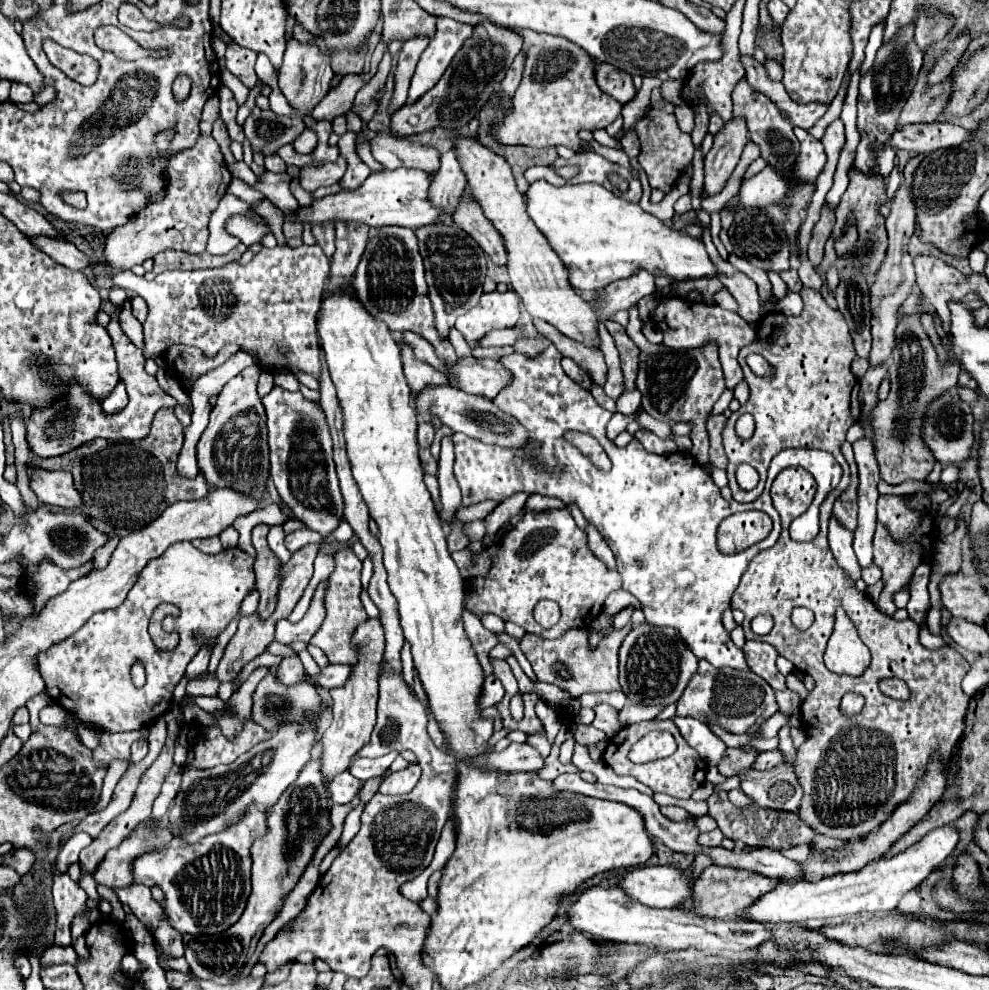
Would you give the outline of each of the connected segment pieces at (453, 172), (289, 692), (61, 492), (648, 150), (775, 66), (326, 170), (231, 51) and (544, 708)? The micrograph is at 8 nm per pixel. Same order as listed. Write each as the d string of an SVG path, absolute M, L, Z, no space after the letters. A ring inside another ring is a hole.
M450 150L440 158L440 170L432 180L432 188L428 190L432 204L436 208L444 208L444 212L454 212L462 190L466 188L466 178L456 160L456 154Z
M278 666L268 668L268 674L260 680L260 684L254 692L252 720L270 732L280 728L280 724L306 724L306 722L316 724L322 718L322 714L330 708L328 702L308 682L292 684L292 688L288 688L286 684L280 684L280 680L276 680L276 668Z
M32 468L30 488L44 504L62 506L62 508L74 508L82 504L80 494L72 484L72 474L64 470L52 472L44 468Z
M650 110L644 118L640 118L636 122L634 128L636 128L636 132L640 136L640 142L642 142L638 160L644 168L644 172L648 174L650 186L668 194L672 190L672 184L682 174L682 170L692 162L694 144L692 144L690 134L686 134L678 128L678 122L676 122L674 114L666 114L666 112L660 112L660 110Z
M766 58L764 60L764 68L766 68L766 72L768 72L768 76L770 76L770 80L782 80L782 64L778 62L778 60L774 60L774 58Z
M338 158L338 162L322 162L316 166L304 166L302 176L298 180L306 192L314 192L320 186L332 186L334 182L338 182L344 176L344 170L346 170L346 160Z
M234 42L228 44L228 48L226 48L226 68L234 76L238 76L242 80L242 84L248 86L248 88L252 88L258 80L258 76L254 72L254 62L256 62L256 54L252 50L240 48Z
M540 700L535 706L536 714L538 718L542 720L542 724L546 724L546 738L550 744L554 744L556 740L556 734L560 730L560 712L556 706L548 704L546 700Z

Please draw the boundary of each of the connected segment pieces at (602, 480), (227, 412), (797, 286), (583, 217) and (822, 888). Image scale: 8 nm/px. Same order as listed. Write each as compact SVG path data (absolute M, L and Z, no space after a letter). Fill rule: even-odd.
M554 344L532 360L524 354L500 358L500 364L512 372L512 380L492 402L528 428L532 444L516 452L516 448L480 444L480 440L472 440L464 434L452 434L456 452L454 476L462 488L462 504L472 506L484 500L500 504L518 492L556 496L566 506L576 504L584 518L596 526L604 540L608 540L622 576L622 588L640 600L646 622L676 628L694 656L706 658L714 666L728 666L748 672L750 668L744 660L744 652L732 642L720 618L722 612L730 608L730 598L738 588L740 576L748 568L748 562L758 552L772 548L780 536L780 516L770 500L770 486L778 472L788 466L802 466L816 478L817 490L812 504L789 527L793 540L812 541L819 532L820 504L840 482L840 464L836 464L834 456L824 450L784 450L772 458L760 498L748 504L726 502L720 496L718 486L700 468L692 454L650 454L636 438L628 446L618 448L606 436L606 424L612 418L612 412L602 408L588 390L574 382L562 370L560 360L562 356ZM566 430L594 436L612 458L612 470L600 472L580 454L578 448L564 442L562 434ZM744 510L766 512L774 520L774 528L764 542L740 554L722 556L716 548L718 522Z
M248 366L236 378L232 378L216 396L216 404L210 414L210 424L198 440L198 468L208 480L210 488L254 488L258 480L270 476L270 448L266 412L256 392L260 368Z
M794 268L788 270L788 272L782 272L780 278L786 282L786 286L788 286L790 292L800 292L800 290L802 290L802 284L800 284L800 278L798 278L798 272L796 272Z
M536 180L528 186L524 202L528 216L564 262L570 284L578 292L600 290L612 280L634 274L638 268L672 280L716 276L716 268L700 240L690 238L686 232L672 230L638 204L614 196L600 184L554 186L546 180Z
M940 826L928 832L920 842L912 844L908 850L894 858L878 860L866 864L856 872L840 872L826 876L818 882L798 882L798 884L778 884L772 892L766 892L740 912L744 920L756 920L760 924L838 924L854 918L860 912L890 912L898 906L902 896L922 884L956 848L960 842L960 830L956 826Z

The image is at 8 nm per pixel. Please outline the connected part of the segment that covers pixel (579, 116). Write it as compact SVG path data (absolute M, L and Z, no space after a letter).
M518 30L518 32L524 38L524 50L528 52L528 56L526 56L522 82L520 82L514 98L512 98L512 110L504 118L502 124L496 124L492 128L498 142L502 142L502 144L526 144L526 146L534 146L534 148L564 144L564 146L576 150L576 134L580 130L594 132L598 128L606 128L608 124L612 124L620 116L622 104L598 88L598 84L594 80L592 58L580 46L576 46L570 40L564 40L560 36L536 34L532 30Z

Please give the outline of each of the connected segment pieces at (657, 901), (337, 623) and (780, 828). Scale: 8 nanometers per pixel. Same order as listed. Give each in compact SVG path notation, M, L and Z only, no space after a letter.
M644 866L644 868L630 868L618 876L618 886L626 896L632 896L632 900L640 900L646 906L652 908L674 908L682 904L690 896L690 880L672 866Z
M350 548L336 552L334 572L328 578L328 588L324 594L326 616L322 626L310 640L310 644L318 646L332 664L356 664L356 646L352 644L352 632L356 632L358 624L362 624L368 618L360 600L360 592L362 592L360 568L362 568L362 562L356 558L356 554Z
M716 790L708 800L708 814L718 822L718 828L724 832L726 838L740 840L748 846L770 846L770 848L790 848L798 844L810 844L816 836L814 828L808 828L804 820L796 812L780 812L780 810L768 810L760 808L756 804L748 808L736 808L730 804L724 790Z

